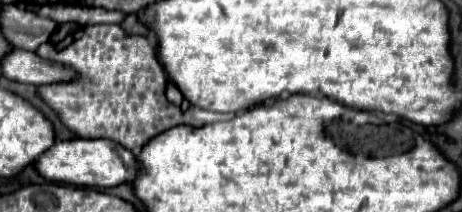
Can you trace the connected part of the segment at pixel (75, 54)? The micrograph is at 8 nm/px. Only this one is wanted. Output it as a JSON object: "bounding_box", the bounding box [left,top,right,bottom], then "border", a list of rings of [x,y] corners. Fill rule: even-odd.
{"bounding_box":[36,24,204,154],"border":[[[94,24],[94,26],[84,26],[70,34],[66,40],[58,44],[42,44],[36,52],[40,58],[66,64],[78,72],[78,78],[68,84],[50,84],[50,86],[40,86],[40,96],[54,108],[60,116],[60,120],[76,132],[80,138],[108,138],[124,144],[124,148],[132,150],[134,154],[144,148],[154,136],[162,134],[164,130],[170,130],[180,124],[192,124],[192,126],[202,126],[204,122],[194,120],[192,108],[182,112],[180,106],[174,106],[172,102],[166,100],[164,86],[164,70],[156,60],[154,54],[154,44],[138,34],[126,34],[122,26],[116,24]]]}

